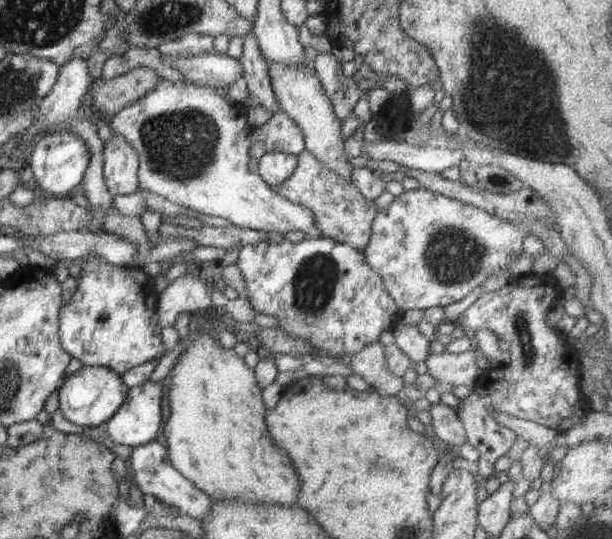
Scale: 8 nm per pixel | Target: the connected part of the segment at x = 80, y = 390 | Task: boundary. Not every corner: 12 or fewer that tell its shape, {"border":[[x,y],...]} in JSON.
{"border":[[110,368],[63,379],[59,408],[74,425],[103,427],[128,389]]}

